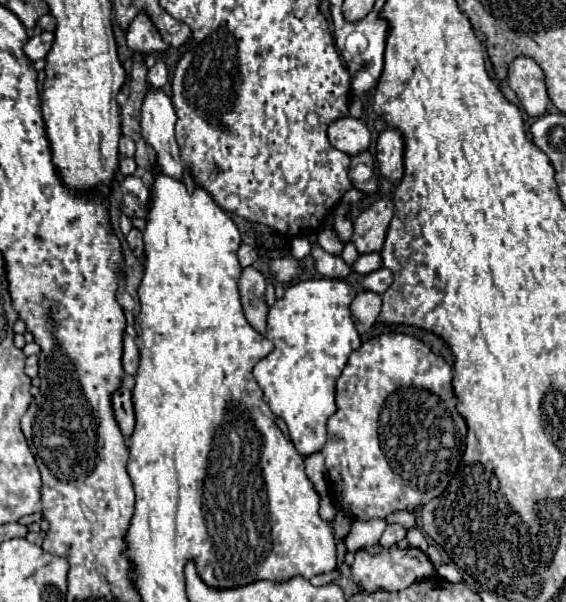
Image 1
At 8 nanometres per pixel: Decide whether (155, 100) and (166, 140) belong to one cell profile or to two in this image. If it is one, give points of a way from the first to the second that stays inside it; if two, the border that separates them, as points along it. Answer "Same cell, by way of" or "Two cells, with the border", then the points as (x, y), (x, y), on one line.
Same cell, by way of (159, 120)

